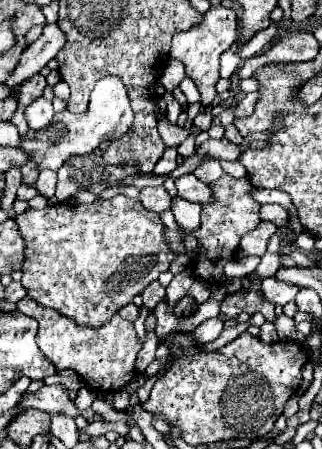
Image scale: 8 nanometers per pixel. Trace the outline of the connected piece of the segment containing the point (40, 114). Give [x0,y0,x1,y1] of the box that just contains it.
[26,97,54,131]

